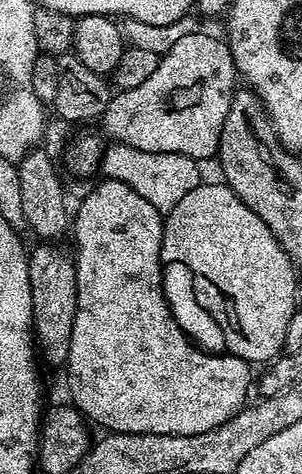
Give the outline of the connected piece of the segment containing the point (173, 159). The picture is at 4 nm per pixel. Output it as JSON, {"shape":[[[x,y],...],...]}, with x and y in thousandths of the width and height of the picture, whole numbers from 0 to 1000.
{"shape":[[[371,302],[344,319],[334,363],[351,378],[414,384],[414,392],[427,392],[427,401],[454,401],[454,409],[467,409],[493,435],[550,451],[586,435],[586,426],[599,426],[599,418],[613,418],[613,409],[626,409],[626,401],[666,386],[659,354],[652,340],[623,329],[454,316],[424,304]]]}

